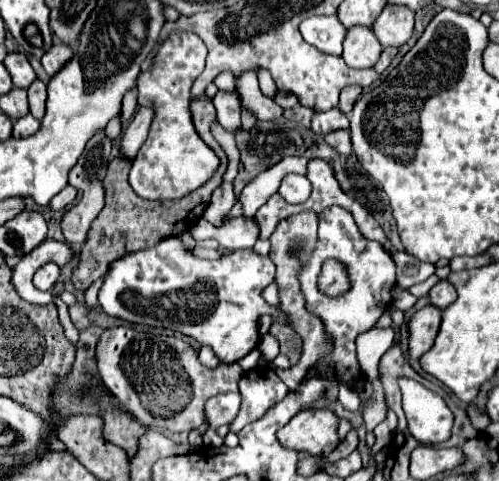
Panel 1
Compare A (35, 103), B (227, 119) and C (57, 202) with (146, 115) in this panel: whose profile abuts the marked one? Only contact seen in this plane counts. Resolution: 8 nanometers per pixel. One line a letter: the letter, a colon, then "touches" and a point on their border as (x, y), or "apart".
A: apart
B: apart
C: apart

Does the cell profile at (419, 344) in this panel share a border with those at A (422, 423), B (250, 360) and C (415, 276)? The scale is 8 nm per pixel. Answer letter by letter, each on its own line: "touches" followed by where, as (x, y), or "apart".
A: apart
B: apart
C: apart

